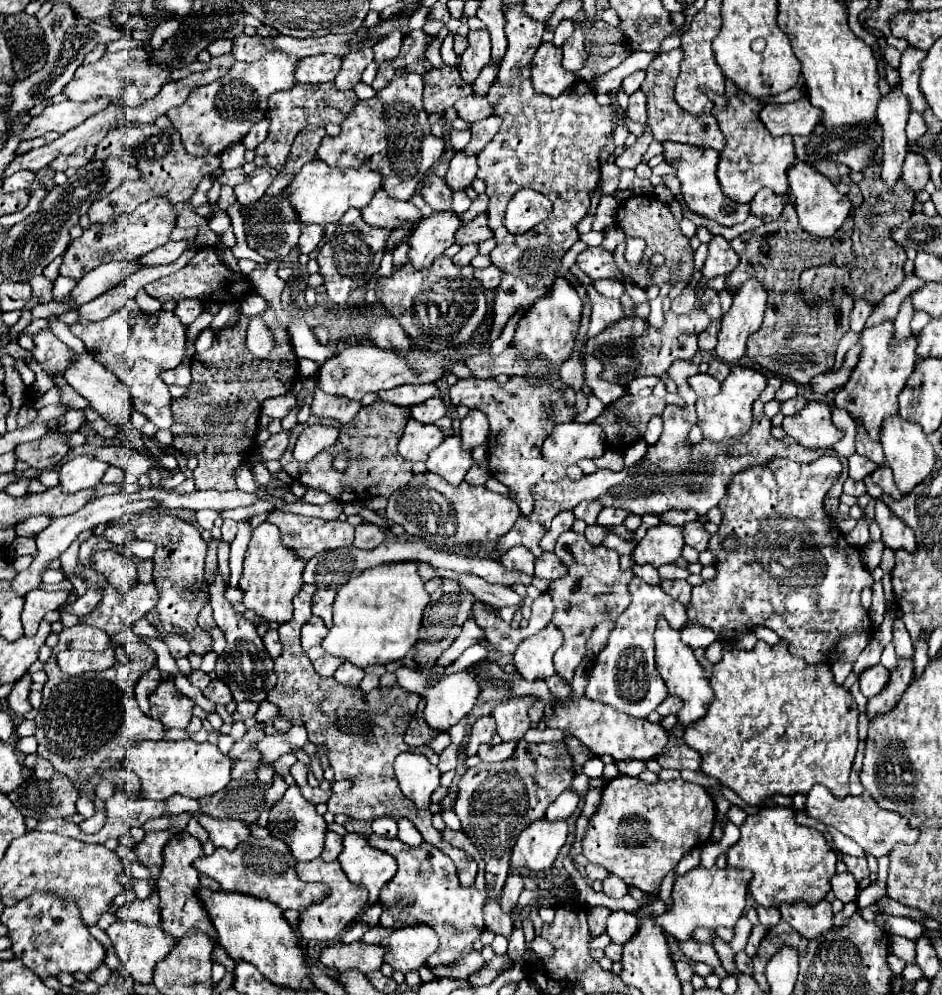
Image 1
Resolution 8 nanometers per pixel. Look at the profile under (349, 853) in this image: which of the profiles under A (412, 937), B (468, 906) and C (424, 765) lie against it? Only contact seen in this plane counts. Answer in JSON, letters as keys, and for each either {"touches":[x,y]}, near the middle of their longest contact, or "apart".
{"A":"apart","B":{"touches":[391,856]},"C":"apart"}

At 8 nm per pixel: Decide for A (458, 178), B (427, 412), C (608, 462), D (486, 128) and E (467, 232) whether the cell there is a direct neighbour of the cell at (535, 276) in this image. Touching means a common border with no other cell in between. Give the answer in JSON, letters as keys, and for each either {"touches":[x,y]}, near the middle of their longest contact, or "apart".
{"A":{"touches":[478,166]},"B":"apart","C":"apart","D":{"touches":[495,135]},"E":{"touches":[488,225]}}

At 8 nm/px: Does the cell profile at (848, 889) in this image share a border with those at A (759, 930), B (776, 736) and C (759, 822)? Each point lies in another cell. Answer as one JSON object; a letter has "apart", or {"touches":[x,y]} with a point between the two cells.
{"A":"apart","B":"apart","C":{"touches":[830,880]}}

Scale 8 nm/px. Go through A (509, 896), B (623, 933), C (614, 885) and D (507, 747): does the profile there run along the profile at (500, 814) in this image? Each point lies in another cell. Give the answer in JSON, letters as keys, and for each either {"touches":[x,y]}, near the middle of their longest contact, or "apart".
{"A":{"touches":[504,884]},"B":"apart","C":"apart","D":{"touches":[502,760]}}

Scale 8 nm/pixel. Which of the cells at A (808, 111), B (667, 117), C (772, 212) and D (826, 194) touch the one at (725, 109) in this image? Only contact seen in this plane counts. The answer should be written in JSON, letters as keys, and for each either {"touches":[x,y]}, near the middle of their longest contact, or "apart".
{"A":{"touches":[767,127]},"B":{"touches":[720,131]},"C":{"touches":[770,189]},"D":{"touches":[786,174]}}

